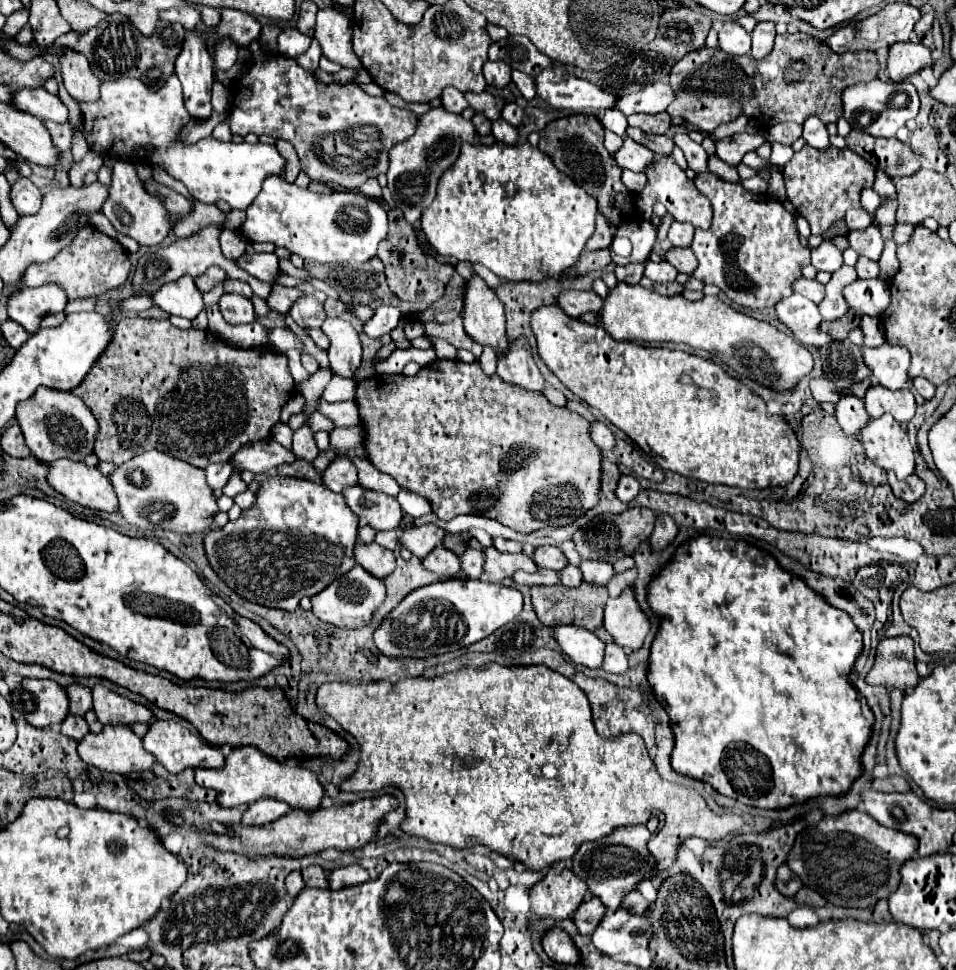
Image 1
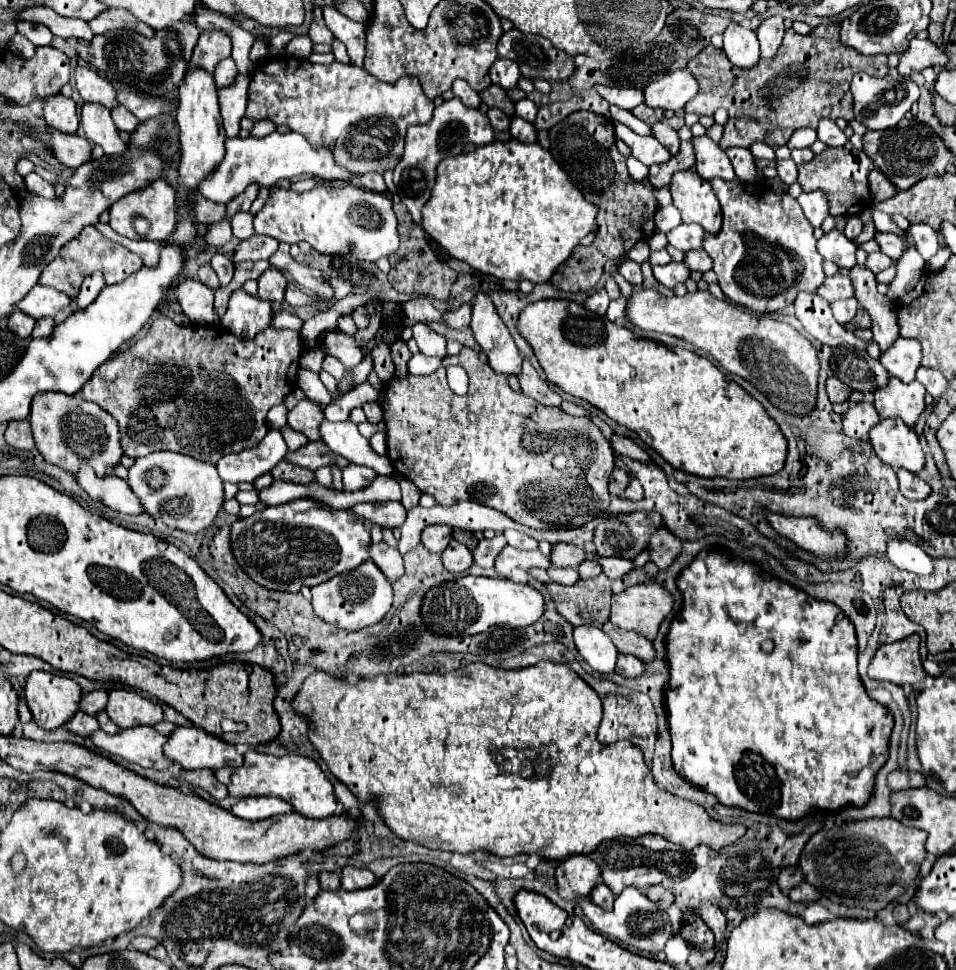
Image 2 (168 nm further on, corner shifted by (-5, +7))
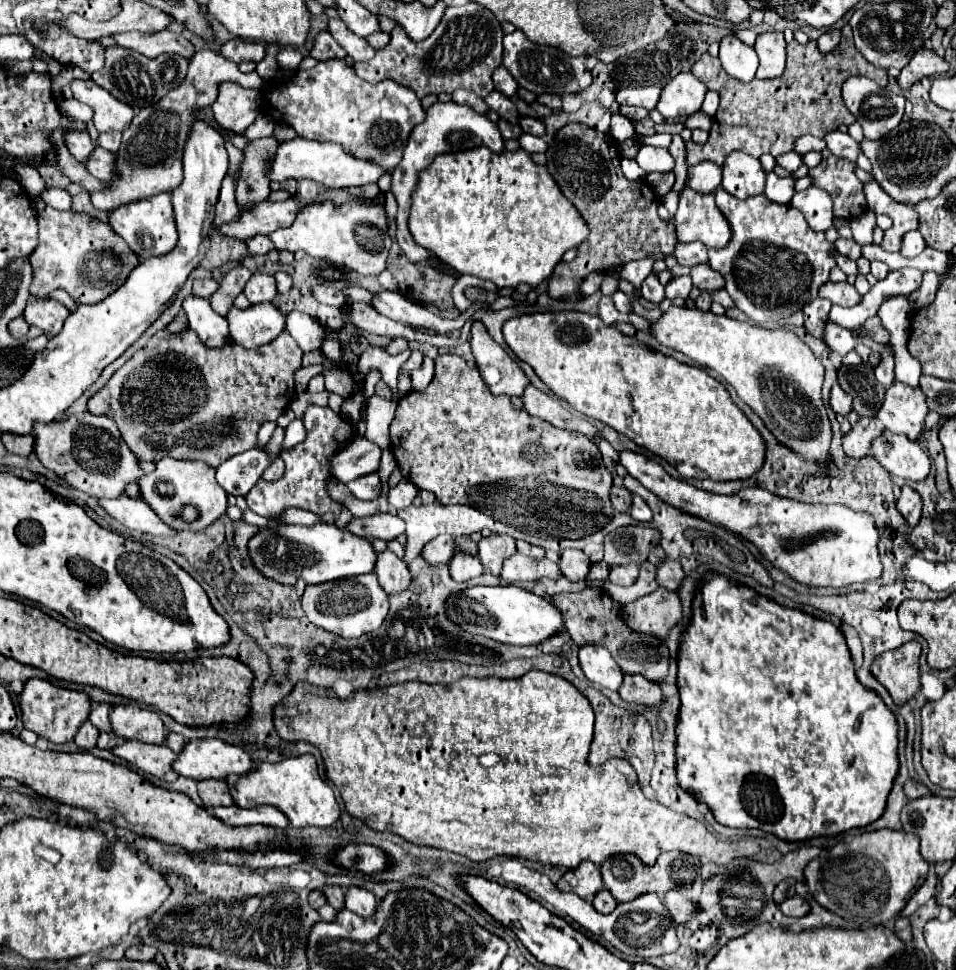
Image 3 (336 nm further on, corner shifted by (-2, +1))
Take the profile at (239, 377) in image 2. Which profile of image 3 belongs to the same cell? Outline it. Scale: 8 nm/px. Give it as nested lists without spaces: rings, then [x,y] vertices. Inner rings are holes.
[[[160,330],[88,400],[88,412],[114,418],[122,440],[138,460],[158,462],[164,456],[172,456],[178,460],[202,460],[216,468],[234,454],[256,446],[260,426],[266,420],[276,420],[290,404],[294,372],[300,366],[302,350],[286,332],[266,346],[246,350],[234,342],[224,348],[208,348],[192,330],[174,336],[168,330]],[[198,386],[206,388],[204,400],[192,406],[182,404],[182,392],[190,394]]]

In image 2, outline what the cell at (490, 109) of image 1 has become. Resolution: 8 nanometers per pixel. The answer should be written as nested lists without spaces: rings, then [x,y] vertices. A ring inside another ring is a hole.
[[[491,84],[487,90],[483,90],[481,92],[481,98],[483,98],[483,102],[491,108],[499,108],[499,110],[503,110],[505,114],[509,114],[509,116],[513,116],[515,114],[515,104],[509,100],[509,96],[507,96],[507,92],[501,88],[501,86],[495,86],[495,84]]]

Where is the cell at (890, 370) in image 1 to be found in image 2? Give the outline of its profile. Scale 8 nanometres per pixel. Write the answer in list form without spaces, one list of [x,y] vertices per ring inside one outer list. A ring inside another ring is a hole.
[[[897,338],[895,344],[879,358],[887,372],[901,382],[913,382],[921,366],[921,344],[911,338]]]

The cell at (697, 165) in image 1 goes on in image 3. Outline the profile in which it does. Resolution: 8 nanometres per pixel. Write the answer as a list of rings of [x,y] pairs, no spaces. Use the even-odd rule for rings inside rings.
[[[700,162],[688,168],[686,186],[696,192],[714,192],[722,182],[722,168],[714,162]]]

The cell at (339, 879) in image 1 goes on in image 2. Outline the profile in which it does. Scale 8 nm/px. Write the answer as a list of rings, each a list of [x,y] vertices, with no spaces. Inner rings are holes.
[[[345,866],[343,868],[343,878],[341,878],[341,888],[351,892],[351,890],[361,890],[369,888],[377,882],[375,874],[367,868],[355,868],[355,866]]]

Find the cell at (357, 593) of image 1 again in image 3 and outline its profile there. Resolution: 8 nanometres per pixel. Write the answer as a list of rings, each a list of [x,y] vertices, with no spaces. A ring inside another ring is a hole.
[[[374,572],[358,578],[342,578],[338,582],[324,582],[322,586],[306,586],[302,596],[302,610],[314,626],[320,626],[342,638],[360,638],[382,626],[388,614],[388,594],[378,584]]]

